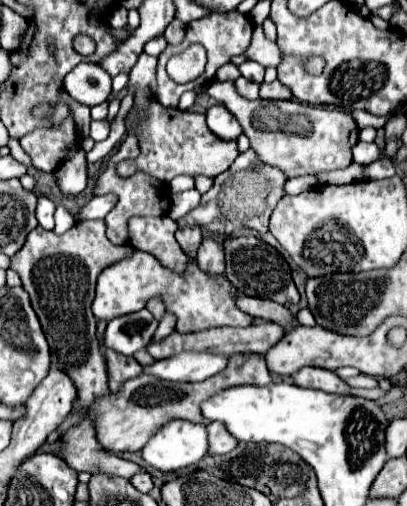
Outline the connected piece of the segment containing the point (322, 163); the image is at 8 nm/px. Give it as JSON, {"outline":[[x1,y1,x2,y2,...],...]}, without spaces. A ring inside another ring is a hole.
{"outline":[[211,81,207,93,237,117,259,159,279,167,289,179,345,169,353,161,351,149,359,141,359,127,355,125,351,113,342,107,319,108,293,99,249,101,237,93,233,81]]}

